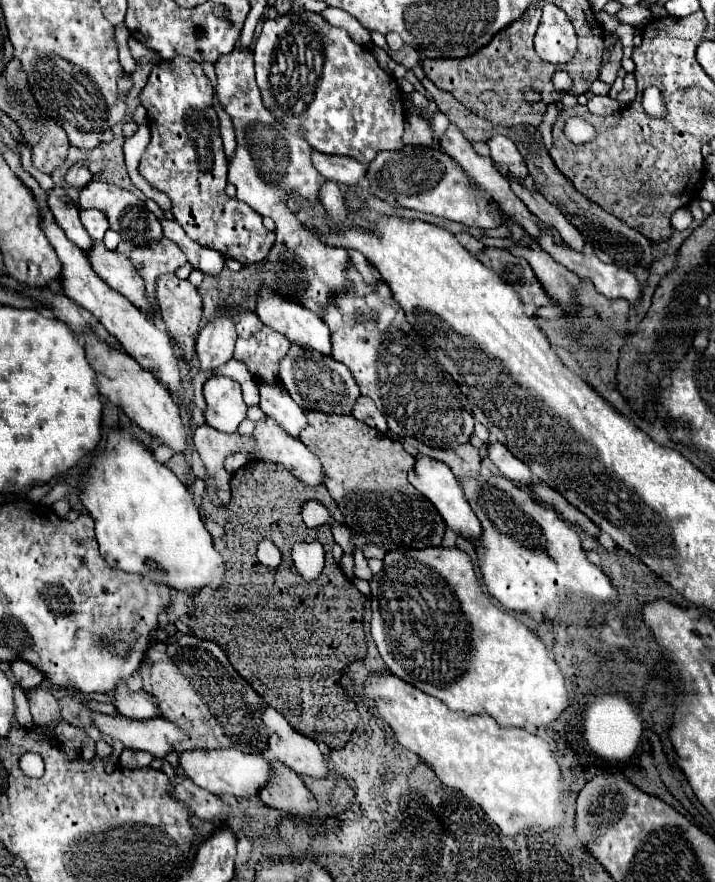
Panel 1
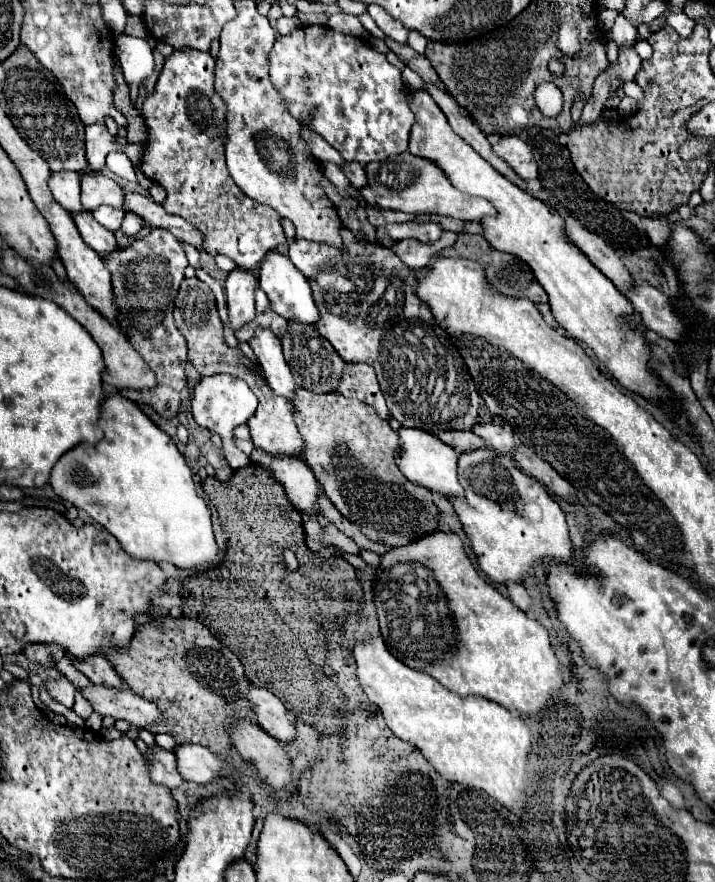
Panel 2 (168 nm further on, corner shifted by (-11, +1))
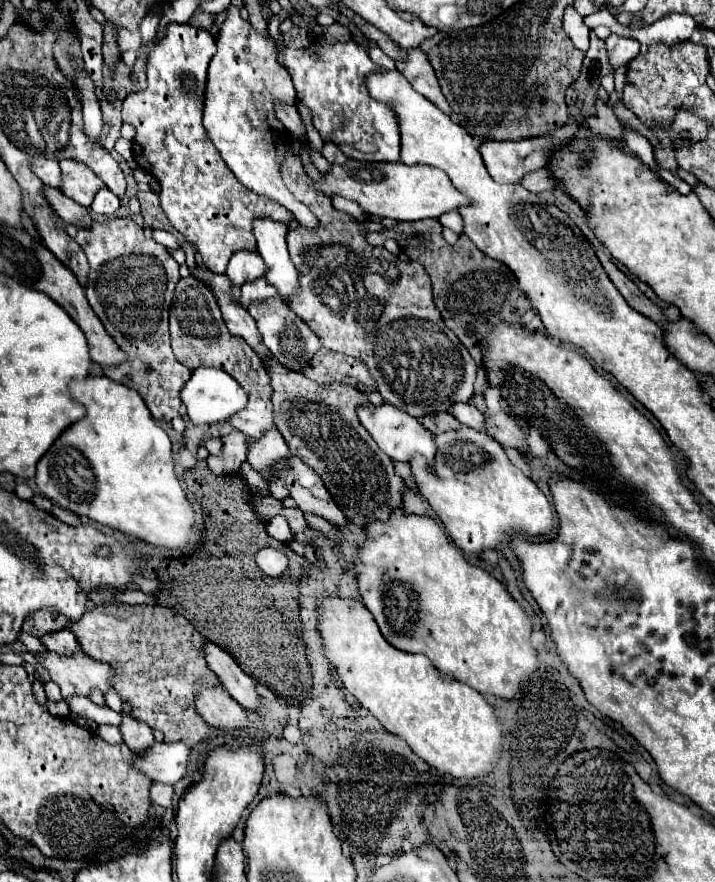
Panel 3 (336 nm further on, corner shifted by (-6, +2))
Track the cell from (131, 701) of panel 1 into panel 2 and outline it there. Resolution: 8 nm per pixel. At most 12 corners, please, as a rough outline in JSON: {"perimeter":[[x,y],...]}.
{"perimeter":[[104,656],[72,664],[92,684],[126,688],[114,666]]}

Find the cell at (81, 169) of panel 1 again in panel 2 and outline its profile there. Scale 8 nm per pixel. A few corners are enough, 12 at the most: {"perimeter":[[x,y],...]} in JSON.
{"perimeter":[[104,124],[86,128],[86,160],[92,172],[104,168],[116,140]]}

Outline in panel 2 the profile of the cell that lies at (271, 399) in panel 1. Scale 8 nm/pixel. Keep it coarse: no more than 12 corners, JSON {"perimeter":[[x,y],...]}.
{"perimeter":[[270,330],[250,340],[268,386],[292,402],[294,384],[280,340]]}

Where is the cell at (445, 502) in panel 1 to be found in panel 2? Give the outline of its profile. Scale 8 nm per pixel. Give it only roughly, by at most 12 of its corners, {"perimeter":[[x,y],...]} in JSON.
{"perimeter":[[400,428],[396,464],[408,480],[462,496],[458,454],[436,436]]}

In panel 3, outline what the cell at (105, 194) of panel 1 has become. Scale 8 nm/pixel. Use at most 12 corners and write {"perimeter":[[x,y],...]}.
{"perimeter":[[73,159],[59,161],[61,191],[91,207],[101,179]]}

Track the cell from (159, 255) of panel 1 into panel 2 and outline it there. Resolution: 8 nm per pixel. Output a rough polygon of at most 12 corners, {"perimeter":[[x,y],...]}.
{"perimeter":[[152,230],[106,258],[120,330],[158,388],[120,394],[174,418],[186,340],[172,316],[188,266]]}

